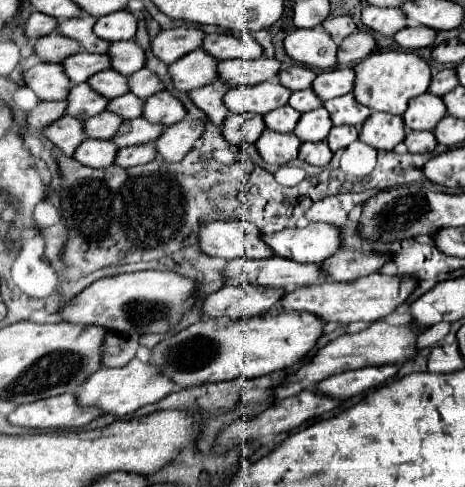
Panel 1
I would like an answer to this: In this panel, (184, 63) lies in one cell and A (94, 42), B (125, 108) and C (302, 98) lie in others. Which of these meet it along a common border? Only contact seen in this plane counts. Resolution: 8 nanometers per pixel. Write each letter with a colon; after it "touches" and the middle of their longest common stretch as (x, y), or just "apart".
A: apart
B: apart
C: apart

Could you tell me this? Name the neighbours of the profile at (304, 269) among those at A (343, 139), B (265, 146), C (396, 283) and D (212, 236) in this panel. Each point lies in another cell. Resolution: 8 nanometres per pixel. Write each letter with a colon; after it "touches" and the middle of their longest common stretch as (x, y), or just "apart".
A: apart
B: apart
C: touches (303, 285)
D: touches (249, 258)

